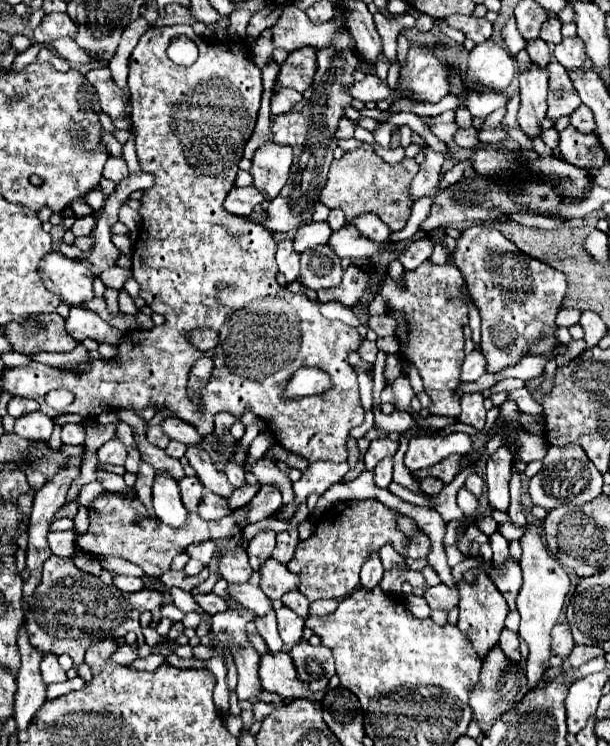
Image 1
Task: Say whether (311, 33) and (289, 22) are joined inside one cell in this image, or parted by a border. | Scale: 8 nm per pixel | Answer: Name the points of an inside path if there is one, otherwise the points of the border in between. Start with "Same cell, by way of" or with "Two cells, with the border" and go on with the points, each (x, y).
Same cell, by way of (300, 31)

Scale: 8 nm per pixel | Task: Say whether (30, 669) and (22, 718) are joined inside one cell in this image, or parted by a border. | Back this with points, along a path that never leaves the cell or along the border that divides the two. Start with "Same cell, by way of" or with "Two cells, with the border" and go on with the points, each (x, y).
Same cell, by way of (34, 694)

